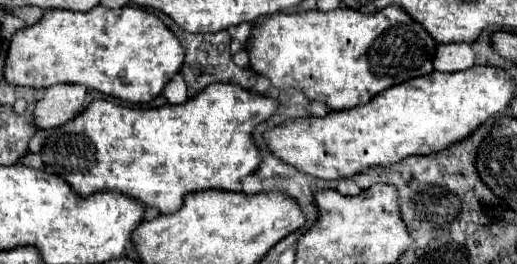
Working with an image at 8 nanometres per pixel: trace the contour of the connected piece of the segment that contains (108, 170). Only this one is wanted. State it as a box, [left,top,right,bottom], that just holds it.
[42,83,276,213]

